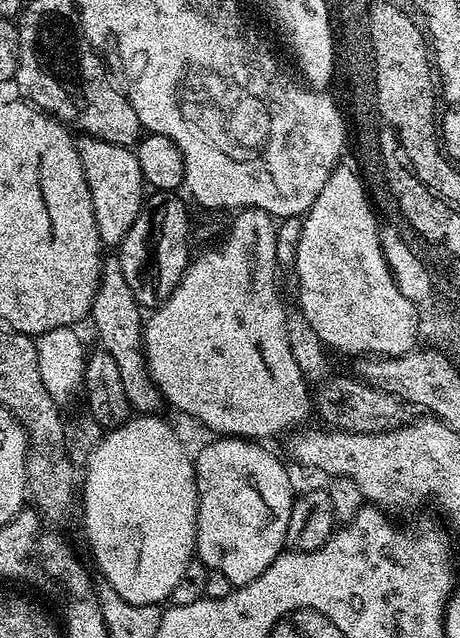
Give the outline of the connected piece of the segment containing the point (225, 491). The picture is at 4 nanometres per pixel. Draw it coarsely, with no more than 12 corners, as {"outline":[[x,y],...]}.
{"outline":[[267,446],[195,452],[196,555],[233,585],[286,547],[292,479]]}

